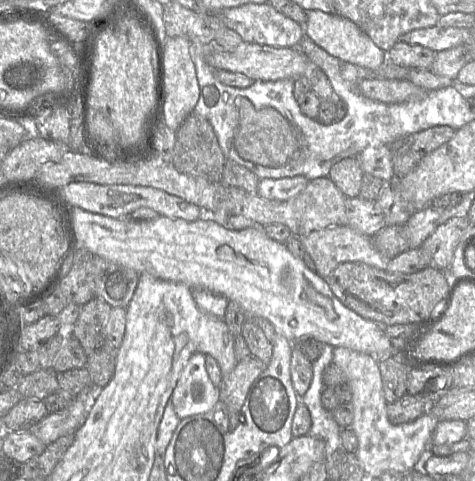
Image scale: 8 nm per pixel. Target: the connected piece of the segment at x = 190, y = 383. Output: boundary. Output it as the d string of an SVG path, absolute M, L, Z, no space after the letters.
M194 353L181 372L171 395L180 420L209 412L219 401L219 388L210 380L205 354Z

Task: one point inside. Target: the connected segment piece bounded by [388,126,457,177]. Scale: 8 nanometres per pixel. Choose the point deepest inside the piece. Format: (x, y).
(407, 151)

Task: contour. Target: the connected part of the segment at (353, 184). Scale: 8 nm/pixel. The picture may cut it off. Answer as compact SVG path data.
M356 156L346 157L335 163L330 171L329 177L337 188L347 197L359 196L364 172Z

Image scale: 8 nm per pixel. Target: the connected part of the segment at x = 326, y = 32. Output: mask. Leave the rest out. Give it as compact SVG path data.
M320 10L307 12L304 35L341 61L376 71L385 61L385 52L355 23L338 15Z

